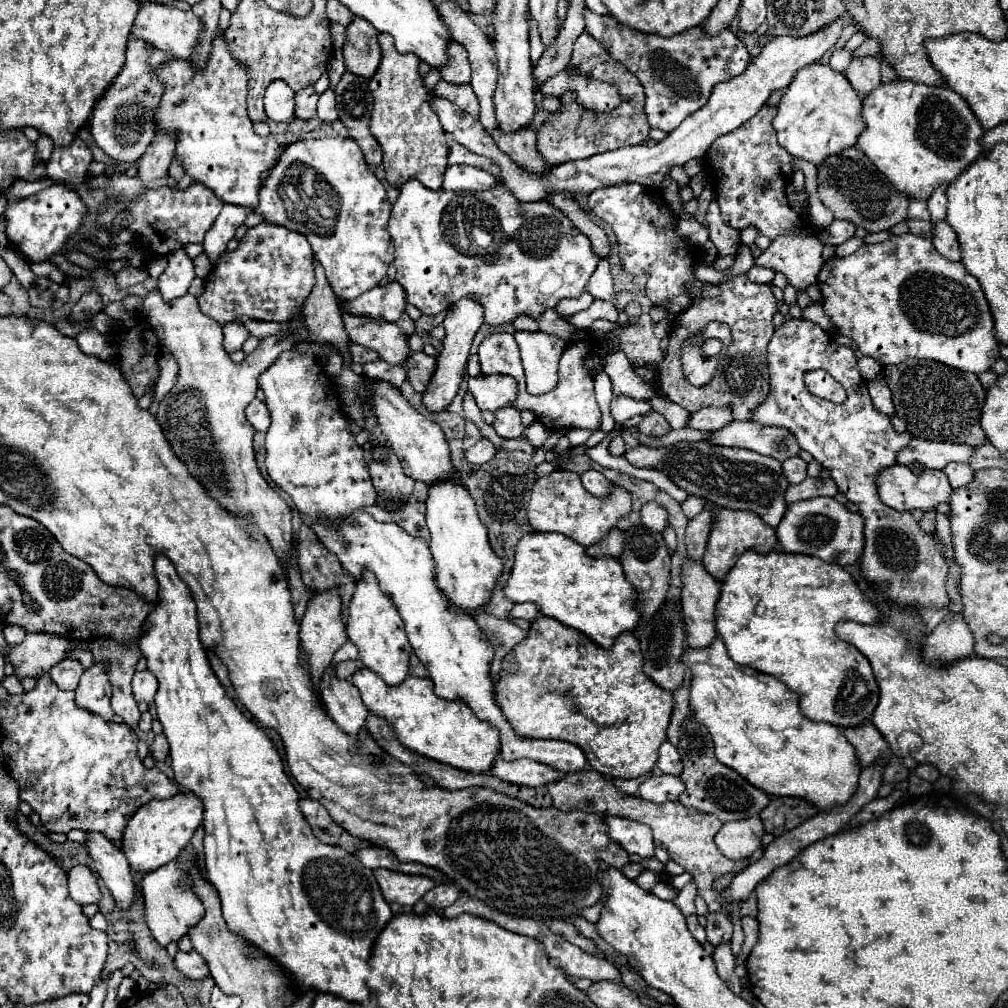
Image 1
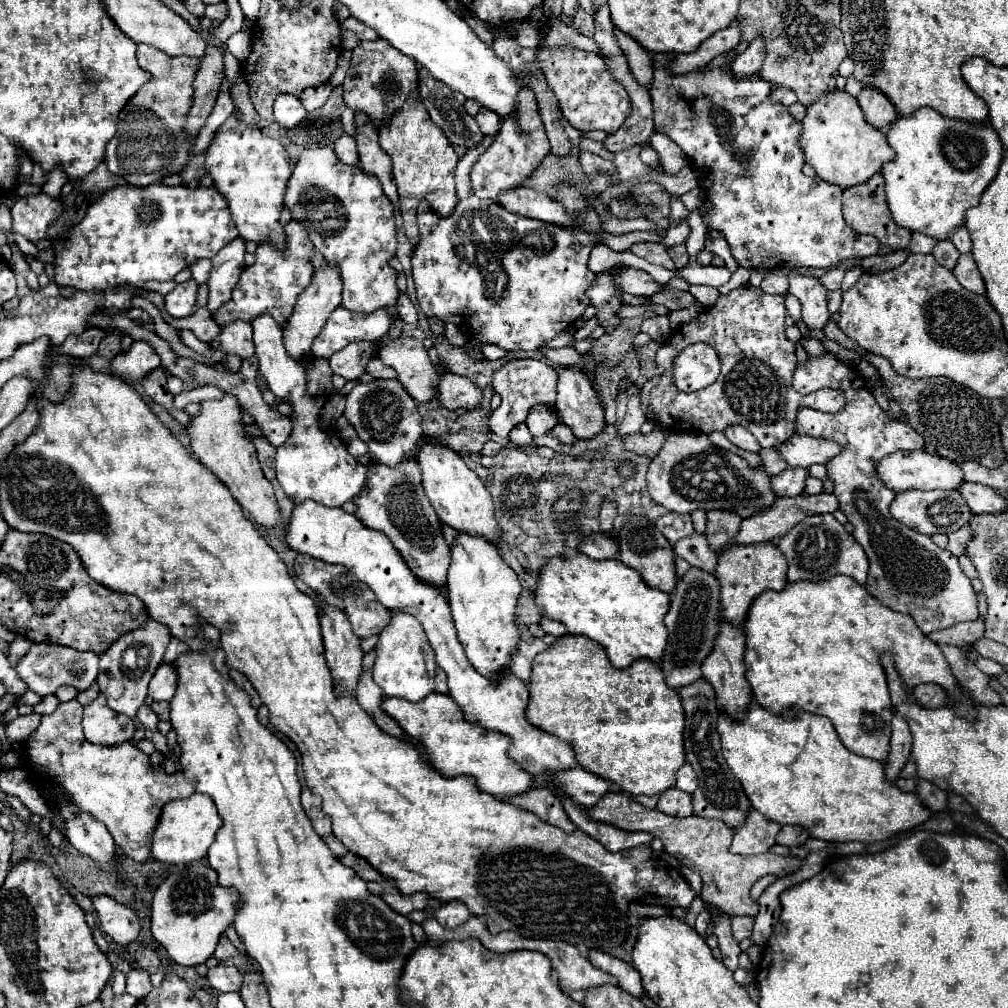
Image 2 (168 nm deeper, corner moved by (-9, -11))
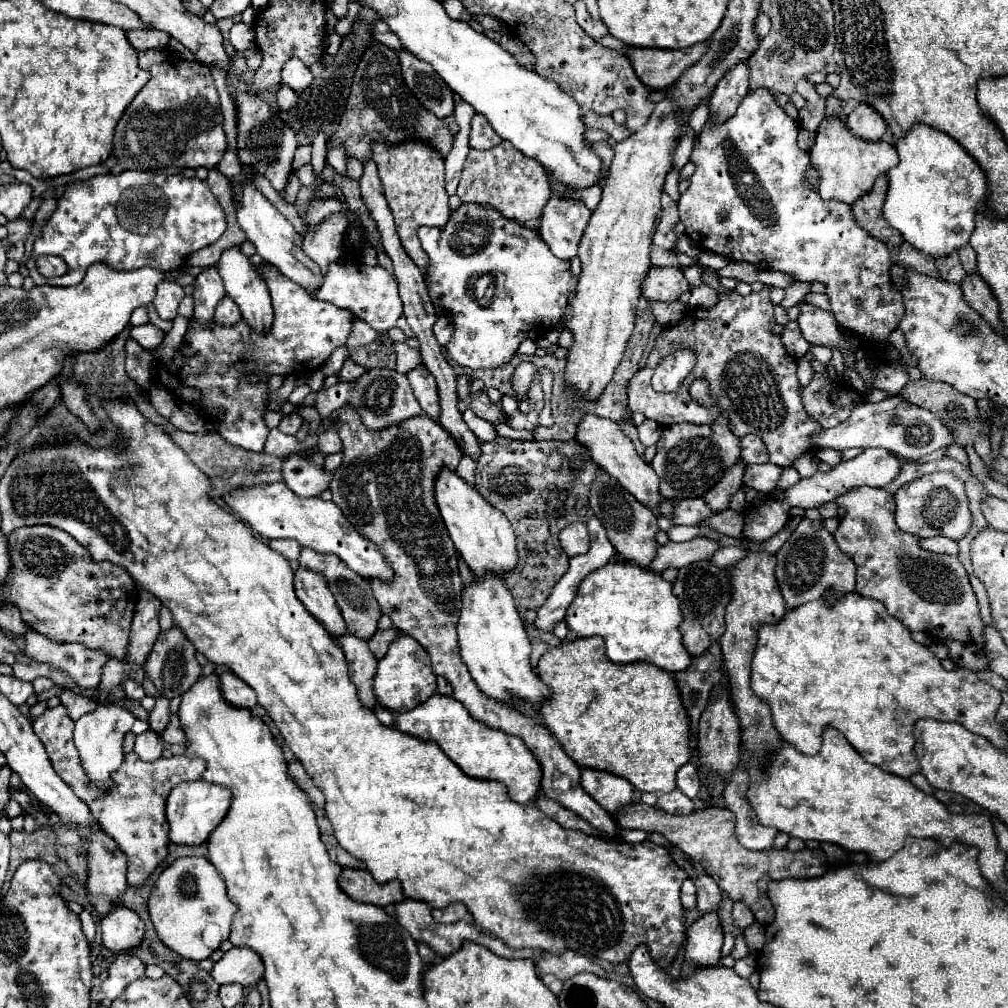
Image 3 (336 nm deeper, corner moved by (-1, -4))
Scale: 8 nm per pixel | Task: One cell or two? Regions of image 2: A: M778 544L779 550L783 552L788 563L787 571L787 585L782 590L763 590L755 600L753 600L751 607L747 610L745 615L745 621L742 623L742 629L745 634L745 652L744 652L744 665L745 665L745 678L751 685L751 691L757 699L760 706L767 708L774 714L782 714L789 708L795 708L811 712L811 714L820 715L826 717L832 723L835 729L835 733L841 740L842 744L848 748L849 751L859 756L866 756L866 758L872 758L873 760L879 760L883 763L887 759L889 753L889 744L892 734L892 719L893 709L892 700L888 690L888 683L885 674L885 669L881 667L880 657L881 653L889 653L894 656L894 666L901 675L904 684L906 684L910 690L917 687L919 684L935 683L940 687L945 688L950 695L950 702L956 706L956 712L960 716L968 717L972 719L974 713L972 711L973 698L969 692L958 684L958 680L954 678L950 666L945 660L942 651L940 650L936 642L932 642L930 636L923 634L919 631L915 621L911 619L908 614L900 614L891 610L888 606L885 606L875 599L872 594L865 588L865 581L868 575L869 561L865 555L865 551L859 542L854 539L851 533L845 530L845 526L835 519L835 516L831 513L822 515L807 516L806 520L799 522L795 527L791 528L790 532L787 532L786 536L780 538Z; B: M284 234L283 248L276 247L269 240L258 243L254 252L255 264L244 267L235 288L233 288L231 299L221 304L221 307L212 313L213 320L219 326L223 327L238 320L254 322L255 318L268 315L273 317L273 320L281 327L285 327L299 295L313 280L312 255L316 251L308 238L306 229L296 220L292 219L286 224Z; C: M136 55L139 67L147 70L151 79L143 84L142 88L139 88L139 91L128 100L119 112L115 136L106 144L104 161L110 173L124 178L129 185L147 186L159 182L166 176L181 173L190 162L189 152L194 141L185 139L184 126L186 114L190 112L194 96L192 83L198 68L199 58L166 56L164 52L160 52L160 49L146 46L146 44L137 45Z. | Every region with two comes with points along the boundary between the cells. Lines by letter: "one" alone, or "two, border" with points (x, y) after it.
A: two, border (788, 581), (803, 578), (819, 581), (836, 574), (844, 574), (864, 584)
B: one
C: one

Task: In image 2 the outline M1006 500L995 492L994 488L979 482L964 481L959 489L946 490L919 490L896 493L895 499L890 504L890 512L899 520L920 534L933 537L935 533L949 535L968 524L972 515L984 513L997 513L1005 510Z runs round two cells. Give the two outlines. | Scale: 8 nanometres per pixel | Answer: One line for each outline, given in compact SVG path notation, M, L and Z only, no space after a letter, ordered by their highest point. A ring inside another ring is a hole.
M964 481L959 485L958 492L967 502L972 515L997 513L1006 508L1005 498L983 483Z
M911 489L910 491L896 493L895 499L890 504L890 512L896 520L908 528L930 537L933 537L935 533L949 535L951 532L956 532L956 530L967 525L972 518L971 510L963 496L959 494L958 489L951 491Z

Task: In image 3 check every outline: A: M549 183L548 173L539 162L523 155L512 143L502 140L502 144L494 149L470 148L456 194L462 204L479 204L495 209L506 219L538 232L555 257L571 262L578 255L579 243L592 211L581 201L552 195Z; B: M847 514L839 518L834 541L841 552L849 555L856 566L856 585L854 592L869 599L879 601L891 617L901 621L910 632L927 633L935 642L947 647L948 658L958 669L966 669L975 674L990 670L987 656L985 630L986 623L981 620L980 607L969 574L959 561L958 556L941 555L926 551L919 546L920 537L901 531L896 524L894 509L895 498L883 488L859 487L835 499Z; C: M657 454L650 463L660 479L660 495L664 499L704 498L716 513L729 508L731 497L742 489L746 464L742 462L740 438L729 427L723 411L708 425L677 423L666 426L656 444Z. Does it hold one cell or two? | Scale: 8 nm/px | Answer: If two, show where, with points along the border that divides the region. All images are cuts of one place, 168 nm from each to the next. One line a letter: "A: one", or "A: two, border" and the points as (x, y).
A: two, border (552, 195), (541, 211), (538, 232)
B: one
C: two, border (740, 460), (732, 464), (723, 473), (704, 497)

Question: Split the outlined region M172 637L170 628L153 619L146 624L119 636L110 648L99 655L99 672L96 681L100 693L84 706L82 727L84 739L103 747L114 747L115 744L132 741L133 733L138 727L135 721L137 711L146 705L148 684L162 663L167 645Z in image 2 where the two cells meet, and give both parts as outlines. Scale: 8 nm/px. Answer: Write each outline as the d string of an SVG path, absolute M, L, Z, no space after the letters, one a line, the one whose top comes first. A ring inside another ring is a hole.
M153 619L146 624L119 636L110 648L99 655L99 672L96 681L108 706L119 715L136 719L137 711L146 705L148 684L162 663L167 645L172 637L170 628Z
M99 693L93 702L84 706L82 727L87 741L103 747L114 747L115 744L132 741L138 724L131 717L119 715L111 709L104 694Z

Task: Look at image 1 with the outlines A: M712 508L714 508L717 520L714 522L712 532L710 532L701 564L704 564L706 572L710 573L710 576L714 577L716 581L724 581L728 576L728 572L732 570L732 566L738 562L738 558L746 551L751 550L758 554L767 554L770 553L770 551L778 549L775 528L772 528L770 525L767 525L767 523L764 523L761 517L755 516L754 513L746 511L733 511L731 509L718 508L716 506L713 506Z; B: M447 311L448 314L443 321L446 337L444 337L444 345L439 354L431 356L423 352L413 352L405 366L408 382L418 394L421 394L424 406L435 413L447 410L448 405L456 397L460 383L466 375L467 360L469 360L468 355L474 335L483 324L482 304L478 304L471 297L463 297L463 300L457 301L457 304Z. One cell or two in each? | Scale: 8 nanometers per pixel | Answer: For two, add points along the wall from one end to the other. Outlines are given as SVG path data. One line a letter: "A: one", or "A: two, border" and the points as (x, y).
A: one
B: two, border (437, 356), (435, 370), (422, 394)

